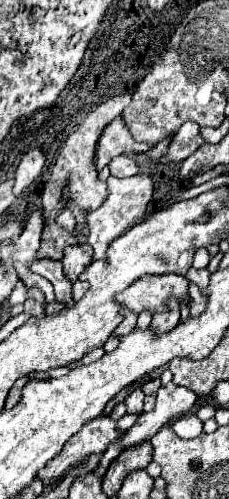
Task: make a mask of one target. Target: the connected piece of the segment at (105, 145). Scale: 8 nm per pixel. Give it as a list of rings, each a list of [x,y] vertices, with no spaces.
[[[118,115],[114,121],[110,121],[100,139],[98,139],[98,145],[96,145],[96,169],[102,171],[110,157],[116,157],[116,155],[122,155],[124,151],[148,151],[152,149],[152,145],[148,143],[138,143],[132,139],[122,115]]]

